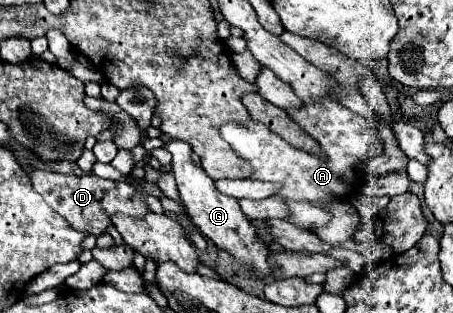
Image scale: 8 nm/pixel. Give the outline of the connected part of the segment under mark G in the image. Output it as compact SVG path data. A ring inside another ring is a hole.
M169 140L169 142L165 142L163 148L173 154L173 176L175 176L181 200L185 202L187 212L189 212L193 224L199 228L199 232L203 236L211 238L219 248L231 252L239 262L249 264L259 274L259 278L269 278L271 276L271 268L267 264L269 250L261 240L257 240L255 228L251 226L247 216L243 216L239 202L231 196L221 194L215 188L215 180L211 180L205 174L205 170L195 164L191 144L187 144L183 140Z

